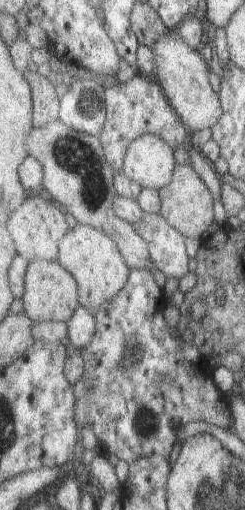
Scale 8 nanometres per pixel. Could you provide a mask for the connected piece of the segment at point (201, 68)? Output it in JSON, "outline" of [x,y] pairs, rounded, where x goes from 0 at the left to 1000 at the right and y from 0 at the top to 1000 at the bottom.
{"outline":[[[702,59],[698,67],[653,78],[633,94],[641,122],[653,129],[637,151],[678,173],[690,192],[702,192],[702,202],[722,210],[780,255],[869,253],[873,247],[886,247],[902,229],[914,227],[918,210],[902,184],[869,173],[861,125],[845,122],[824,98],[788,94],[735,69],[735,59]]]}

